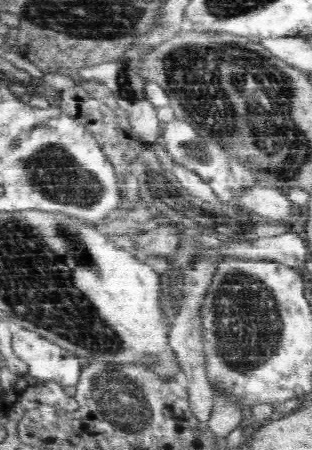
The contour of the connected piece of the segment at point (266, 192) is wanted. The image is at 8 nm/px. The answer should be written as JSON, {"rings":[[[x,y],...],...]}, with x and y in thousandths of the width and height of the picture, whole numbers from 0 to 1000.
{"rings":[[[811,409],[750,431],[750,447],[782,456],[788,464],[843,480],[853,491],[946,500],[933,491],[939,451],[920,440],[920,427],[869,413],[837,416]]]}

